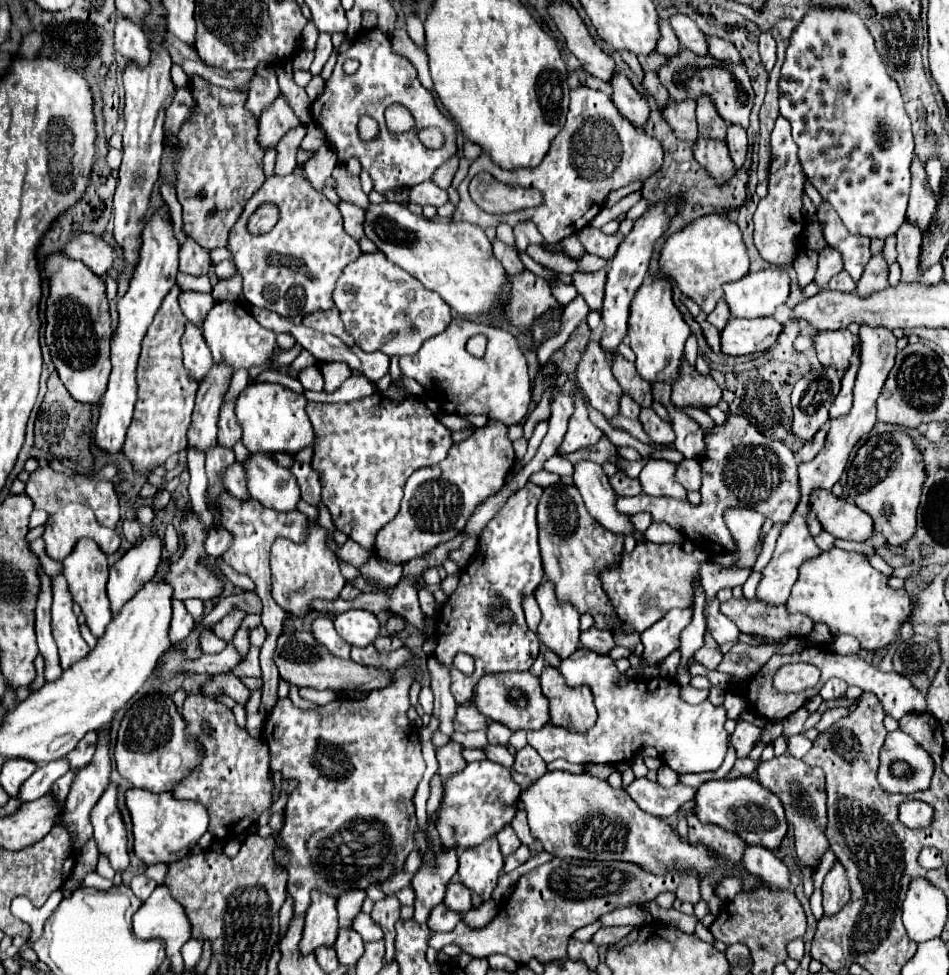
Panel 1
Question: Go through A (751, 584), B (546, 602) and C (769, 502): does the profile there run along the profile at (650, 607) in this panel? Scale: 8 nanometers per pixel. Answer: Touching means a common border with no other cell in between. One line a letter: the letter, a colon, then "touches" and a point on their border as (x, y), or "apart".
A: apart
B: apart
C: touches (703, 550)

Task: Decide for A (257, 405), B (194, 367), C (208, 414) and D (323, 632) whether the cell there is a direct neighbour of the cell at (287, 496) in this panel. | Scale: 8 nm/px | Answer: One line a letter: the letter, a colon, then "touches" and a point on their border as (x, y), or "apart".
A: touches (261, 452)
B: apart
C: apart
D: apart

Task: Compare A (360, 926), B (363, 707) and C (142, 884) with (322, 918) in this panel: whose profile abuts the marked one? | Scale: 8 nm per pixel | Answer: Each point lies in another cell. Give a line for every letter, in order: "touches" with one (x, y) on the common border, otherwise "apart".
A: apart
B: touches (310, 898)
C: apart

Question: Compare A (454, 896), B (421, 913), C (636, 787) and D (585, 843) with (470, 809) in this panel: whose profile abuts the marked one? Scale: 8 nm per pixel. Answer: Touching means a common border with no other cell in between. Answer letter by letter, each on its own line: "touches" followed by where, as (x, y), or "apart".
A: apart
B: touches (442, 847)
C: apart
D: touches (519, 798)

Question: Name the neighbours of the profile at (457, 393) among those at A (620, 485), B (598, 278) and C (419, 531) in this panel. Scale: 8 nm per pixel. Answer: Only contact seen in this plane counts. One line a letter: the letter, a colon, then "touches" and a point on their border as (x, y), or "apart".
A: apart
B: apart
C: touches (499, 422)

